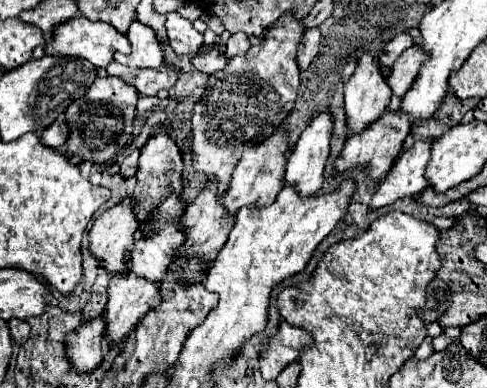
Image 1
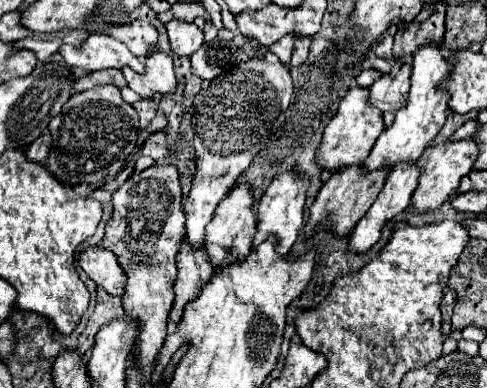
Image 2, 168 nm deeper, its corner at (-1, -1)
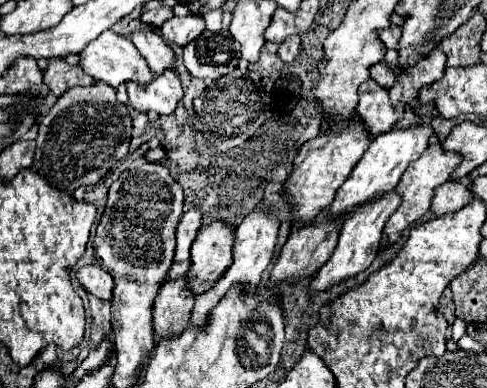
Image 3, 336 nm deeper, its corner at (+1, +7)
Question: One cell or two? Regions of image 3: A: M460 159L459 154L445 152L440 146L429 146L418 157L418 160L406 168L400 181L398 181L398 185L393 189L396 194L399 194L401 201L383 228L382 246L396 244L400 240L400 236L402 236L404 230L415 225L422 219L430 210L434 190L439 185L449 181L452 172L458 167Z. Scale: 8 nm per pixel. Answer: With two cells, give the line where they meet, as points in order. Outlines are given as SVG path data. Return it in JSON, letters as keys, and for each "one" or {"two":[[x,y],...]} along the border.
{"A":"one"}

